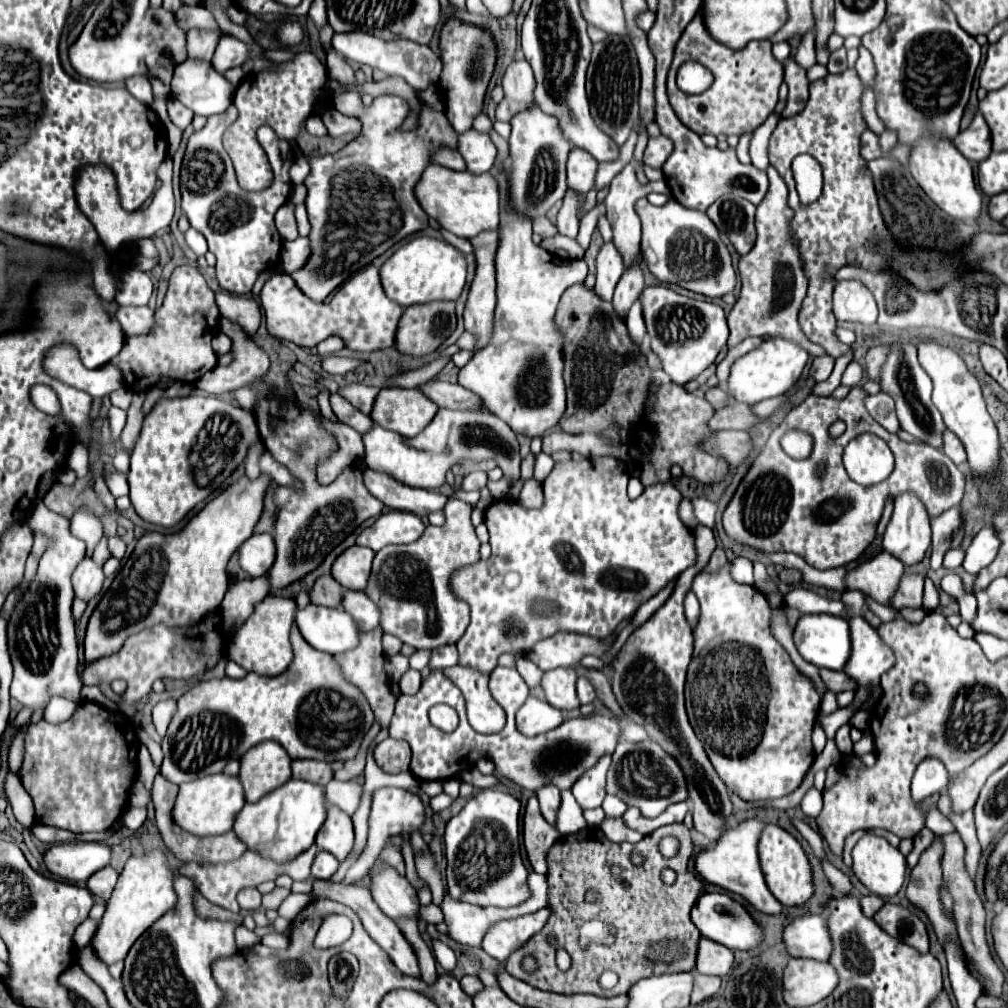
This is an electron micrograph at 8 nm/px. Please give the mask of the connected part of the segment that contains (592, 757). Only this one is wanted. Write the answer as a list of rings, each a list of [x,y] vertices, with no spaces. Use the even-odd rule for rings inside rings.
[[[495,667],[493,673],[491,673],[491,679],[489,679],[489,691],[493,695],[493,699],[505,709],[507,713],[507,725],[503,731],[499,731],[497,735],[481,735],[477,733],[469,721],[467,721],[467,715],[465,715],[465,699],[463,699],[463,693],[461,689],[447,677],[443,675],[441,671],[431,671],[427,679],[423,679],[421,683],[421,689],[415,693],[415,695],[401,695],[397,699],[397,709],[395,709],[395,715],[391,719],[391,725],[389,725],[389,735],[395,737],[395,739],[403,739],[409,743],[411,751],[413,751],[413,757],[411,757],[411,773],[419,779],[439,779],[439,781],[445,781],[445,779],[451,779],[451,777],[459,777],[463,771],[475,767],[477,761],[481,759],[489,759],[493,765],[495,765],[495,771],[499,777],[503,779],[509,779],[513,781],[515,785],[519,785],[521,789],[529,789],[529,791],[539,791],[541,787],[545,785],[555,785],[559,787],[561,791],[565,789],[571,789],[577,781],[577,777],[581,777],[587,769],[591,769],[603,755],[613,755],[615,747],[619,745],[621,741],[621,731],[623,731],[623,719],[617,717],[617,715],[589,715],[589,717],[577,717],[577,719],[569,719],[565,721],[563,725],[559,725],[557,729],[553,731],[547,731],[547,733],[541,733],[537,737],[527,737],[523,733],[519,733],[517,725],[515,725],[515,711],[519,709],[519,705],[525,701],[525,697],[529,695],[529,687],[527,683],[523,681],[523,677],[515,671],[515,669],[509,669],[509,667]],[[437,703],[445,703],[449,707],[453,707],[457,713],[459,713],[459,727],[453,731],[453,733],[445,733],[437,727],[433,727],[429,723],[429,709]]]

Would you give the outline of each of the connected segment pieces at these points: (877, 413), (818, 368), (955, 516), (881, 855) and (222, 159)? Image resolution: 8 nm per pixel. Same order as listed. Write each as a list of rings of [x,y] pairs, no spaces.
[[[877,393],[877,395],[867,395],[863,399],[865,403],[865,409],[869,411],[869,415],[879,423],[883,425],[887,431],[895,433],[899,429],[897,425],[897,417],[895,417],[895,405],[893,405],[893,399],[887,395],[887,393]]]
[[[829,355],[813,359],[811,369],[809,369],[809,377],[811,377],[815,383],[821,383],[821,381],[825,381],[825,379],[831,375],[833,365],[835,365],[835,359],[829,357]]]
[[[957,507],[947,509],[945,513],[931,519],[932,551],[929,557],[931,569],[939,569],[943,565],[945,553],[949,551],[949,537],[957,533],[957,525],[961,525],[961,511]]]
[[[867,833],[853,849],[853,873],[877,897],[893,897],[905,883],[907,861],[883,837]]]
[[[231,105],[225,113],[209,117],[207,125],[189,137],[181,167],[181,209],[187,215],[191,227],[203,233],[209,243],[209,251],[215,253],[215,269],[221,289],[235,295],[245,295],[251,291],[257,275],[279,261],[281,235],[275,229],[273,215],[283,203],[289,201],[293,185],[287,171],[293,157],[289,159],[291,145],[277,139],[273,129],[267,127],[267,157],[269,163],[273,163],[275,181],[261,193],[245,193],[239,189],[235,169],[221,143],[225,129],[235,121],[235,117],[237,109]]]

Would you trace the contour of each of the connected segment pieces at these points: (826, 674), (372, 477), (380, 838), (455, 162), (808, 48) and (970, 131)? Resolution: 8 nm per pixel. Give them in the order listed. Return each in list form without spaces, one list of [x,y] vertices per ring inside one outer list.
[[[821,669],[821,677],[827,683],[827,689],[833,689],[837,693],[841,691],[855,691],[857,689],[857,681],[853,677],[849,677],[845,671],[829,671],[829,669]]]
[[[365,469],[363,479],[369,493],[375,495],[379,501],[383,501],[387,507],[411,511],[419,517],[425,517],[433,509],[443,509],[447,503],[447,497],[441,493],[409,487],[405,483],[399,483],[391,475],[375,469]]]
[[[381,787],[373,793],[373,803],[371,803],[371,815],[369,815],[369,839],[367,839],[367,847],[361,855],[361,859],[349,867],[345,879],[343,879],[343,885],[353,885],[361,879],[367,877],[369,873],[369,867],[373,865],[373,861],[377,859],[377,855],[381,853],[383,845],[385,845],[385,839],[391,837],[391,835],[411,835],[413,831],[421,831],[425,825],[425,807],[421,803],[421,799],[411,793],[411,791],[405,791],[405,789],[397,789],[397,787]]]
[[[449,147],[435,149],[433,155],[431,155],[431,163],[443,165],[443,167],[453,169],[453,171],[463,171],[465,169],[465,161],[461,161],[461,155],[455,149],[449,149]]]
[[[811,33],[805,35],[805,39],[799,43],[793,59],[803,69],[809,69],[809,67],[813,67],[817,63],[817,59],[815,59],[815,37]]]
[[[977,113],[971,121],[971,125],[961,131],[953,139],[955,147],[969,159],[969,161],[983,161],[991,153],[991,131],[987,121],[983,119],[981,113]]]

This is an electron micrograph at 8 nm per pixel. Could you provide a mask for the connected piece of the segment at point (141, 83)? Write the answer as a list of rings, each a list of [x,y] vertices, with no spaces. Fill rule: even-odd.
[[[131,77],[131,79],[127,81],[127,91],[129,91],[137,101],[141,101],[143,105],[151,105],[151,103],[153,103],[151,85],[149,85],[149,81],[145,81],[143,77]]]

